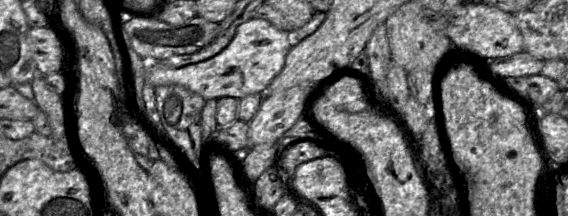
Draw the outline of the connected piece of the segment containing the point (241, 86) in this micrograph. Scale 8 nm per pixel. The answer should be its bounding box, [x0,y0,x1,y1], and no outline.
[147,18,292,100]

